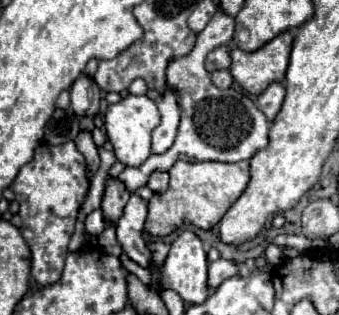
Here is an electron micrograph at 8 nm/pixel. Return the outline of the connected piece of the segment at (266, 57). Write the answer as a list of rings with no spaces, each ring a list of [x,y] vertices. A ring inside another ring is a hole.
[[[285,31],[253,53],[233,47],[231,51],[233,79],[251,95],[263,93],[263,89],[267,89],[267,85],[275,81],[283,83],[293,39],[295,39],[293,33]]]

